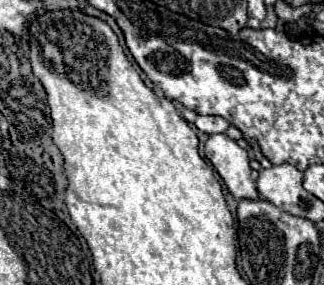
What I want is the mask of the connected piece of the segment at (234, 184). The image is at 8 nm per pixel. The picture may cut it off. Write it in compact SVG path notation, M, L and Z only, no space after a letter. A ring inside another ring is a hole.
M224 133L210 135L204 147L206 157L214 165L214 169L220 173L222 181L226 183L230 195L240 199L258 199L256 183L250 179L250 161L246 149L242 149L236 141L228 139Z

